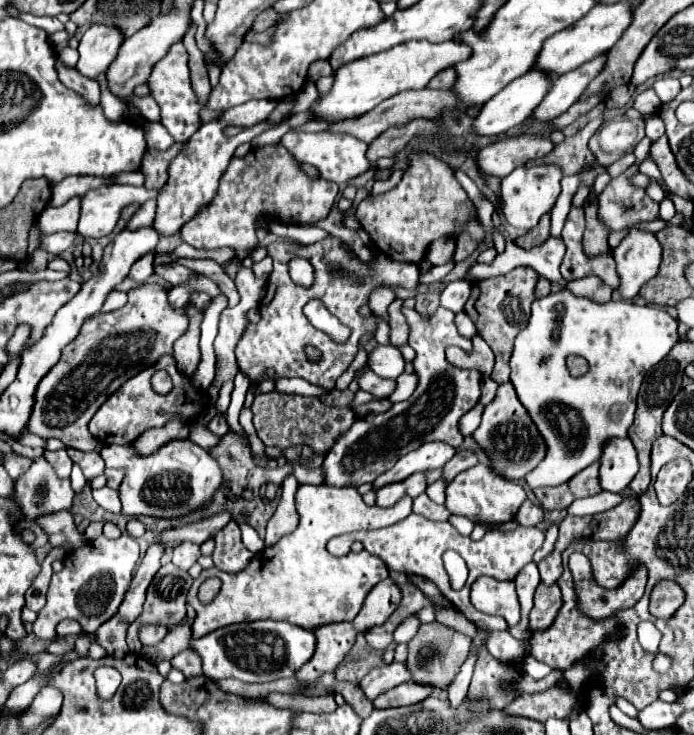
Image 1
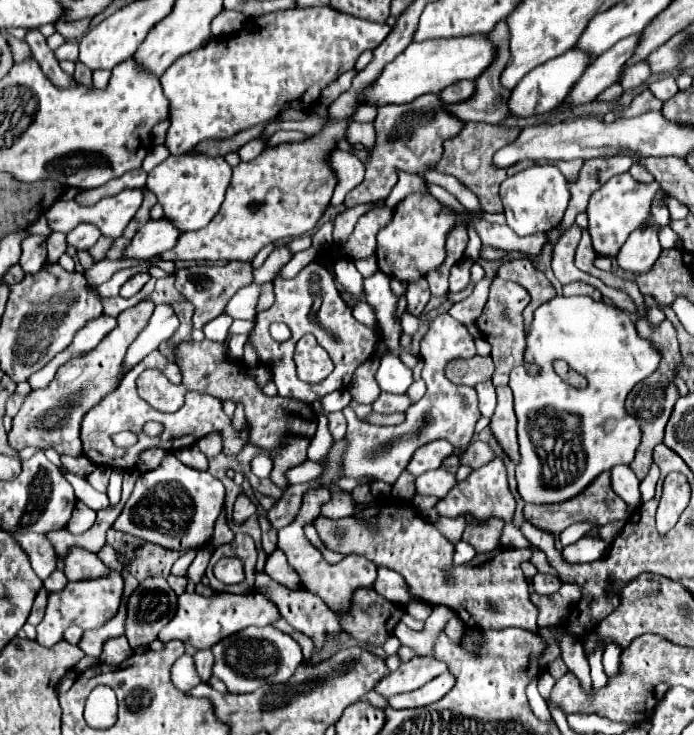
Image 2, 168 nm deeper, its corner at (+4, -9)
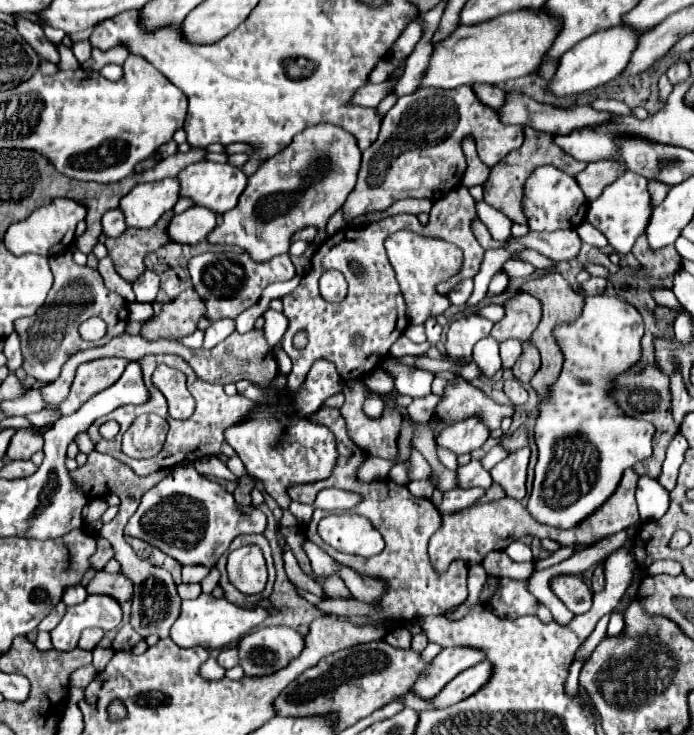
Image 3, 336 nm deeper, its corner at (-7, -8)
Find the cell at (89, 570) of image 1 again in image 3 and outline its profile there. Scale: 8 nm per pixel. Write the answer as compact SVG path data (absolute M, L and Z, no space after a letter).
M88 594L82 604L68 606L60 624L50 632L56 650L72 650L78 644L80 632L98 626L104 632L114 630L122 622L122 608L116 598L106 594Z

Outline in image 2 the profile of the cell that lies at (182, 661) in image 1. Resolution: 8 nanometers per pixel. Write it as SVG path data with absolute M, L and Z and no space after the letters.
M211 649L197 651L197 653L193 655L193 659L195 659L195 669L197 669L201 681L207 683L209 677L213 675L213 671L211 671L211 669L213 669L213 653L211 653Z

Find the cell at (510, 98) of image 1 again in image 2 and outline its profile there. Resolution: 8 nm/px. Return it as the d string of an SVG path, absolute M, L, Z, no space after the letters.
M569 49L567 53L545 61L541 67L533 69L529 75L525 75L513 89L511 99L509 99L511 115L531 117L531 115L541 115L541 113L547 113L555 107L559 107L565 101L565 97L569 95L569 91L573 89L573 85L581 79L581 73L585 73L585 69L591 63L593 63L593 57L589 53L583 53L581 49Z

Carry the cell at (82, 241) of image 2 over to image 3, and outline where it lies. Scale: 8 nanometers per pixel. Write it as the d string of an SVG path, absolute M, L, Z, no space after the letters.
M118 208L108 210L108 212L102 216L102 234L104 234L106 238L116 238L116 236L120 236L124 230L126 230L124 214L122 214Z

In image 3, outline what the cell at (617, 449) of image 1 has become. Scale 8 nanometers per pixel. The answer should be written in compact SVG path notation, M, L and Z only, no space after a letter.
M640 476L636 488L636 502L642 520L660 520L660 516L664 516L664 512L668 510L670 498L668 492L658 484L658 480L650 476Z

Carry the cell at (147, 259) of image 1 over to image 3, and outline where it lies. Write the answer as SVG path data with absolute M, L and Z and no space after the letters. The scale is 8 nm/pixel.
M146 270L136 282L132 282L132 288L138 302L154 302L160 290L160 276L152 270Z

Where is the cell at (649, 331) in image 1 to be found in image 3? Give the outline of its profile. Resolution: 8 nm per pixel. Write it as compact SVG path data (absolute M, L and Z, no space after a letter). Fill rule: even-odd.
M588 296L586 300L584 300L584 306L582 306L582 312L580 312L580 316L576 318L576 320L572 320L572 322L562 322L562 324L558 324L556 328L554 328L554 340L556 340L556 344L560 346L560 350L562 350L562 354L564 354L564 368L562 368L562 372L560 372L560 376L558 376L558 380L554 382L554 384L550 384L548 386L548 392L546 392L546 396L540 396L540 400L538 400L538 414L536 414L536 426L534 426L534 442L536 442L536 448L538 448L538 462L536 462L536 468L534 468L534 488L532 488L532 494L530 494L530 500L528 500L528 512L538 520L538 522L542 522L542 524L548 524L548 526L556 526L556 528L572 528L572 526L576 526L580 520L584 520L586 516L590 516L604 500L608 500L608 496L616 490L616 486L618 486L618 482L620 482L620 478L622 478L622 472L626 470L626 468L632 468L636 462L640 462L640 460L644 460L644 458L648 458L650 454L652 454L652 436L654 436L654 432L656 432L656 428L654 428L654 424L650 424L650 422L636 422L634 418L630 418L630 416L626 416L624 414L624 410L620 410L620 406L618 406L618 402L616 402L616 398L612 396L612 390L614 390L614 380L620 376L620 374L624 374L624 372L628 372L632 366L636 366L638 362L640 362L640 358L642 358L642 336L644 336L644 322L642 322L642 316L640 316L640 312L634 308L634 306L630 306L626 300L622 300L622 298L616 298L616 296ZM584 314L584 334L580 332L580 330L574 330L572 326L580 320L580 316ZM580 378L586 378L588 380L588 384L582 384L580 382Z

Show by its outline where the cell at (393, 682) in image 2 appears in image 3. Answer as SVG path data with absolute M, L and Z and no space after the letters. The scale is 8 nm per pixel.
M444 648L440 654L424 668L424 672L416 678L412 684L412 694L418 698L432 698L436 692L440 692L458 672L476 666L484 660L484 654L480 650L472 648Z

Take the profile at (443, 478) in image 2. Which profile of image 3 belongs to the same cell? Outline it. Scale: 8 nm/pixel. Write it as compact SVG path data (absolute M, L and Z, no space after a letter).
M470 460L470 464L456 468L456 482L458 482L458 488L480 486L484 490L488 490L492 484L490 472L484 470L478 460Z

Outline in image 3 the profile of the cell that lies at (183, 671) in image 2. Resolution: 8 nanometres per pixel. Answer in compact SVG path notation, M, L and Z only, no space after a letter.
M210 656L202 666L200 666L200 676L204 678L204 680L220 680L220 678L224 678L224 670L216 664L216 658L214 656Z

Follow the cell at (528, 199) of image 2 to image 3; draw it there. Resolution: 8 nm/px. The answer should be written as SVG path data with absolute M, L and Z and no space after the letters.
M554 166L536 168L524 182L522 192L522 212L526 216L526 224L530 230L558 230L558 228L576 228L586 216L588 202L576 182L576 178Z

